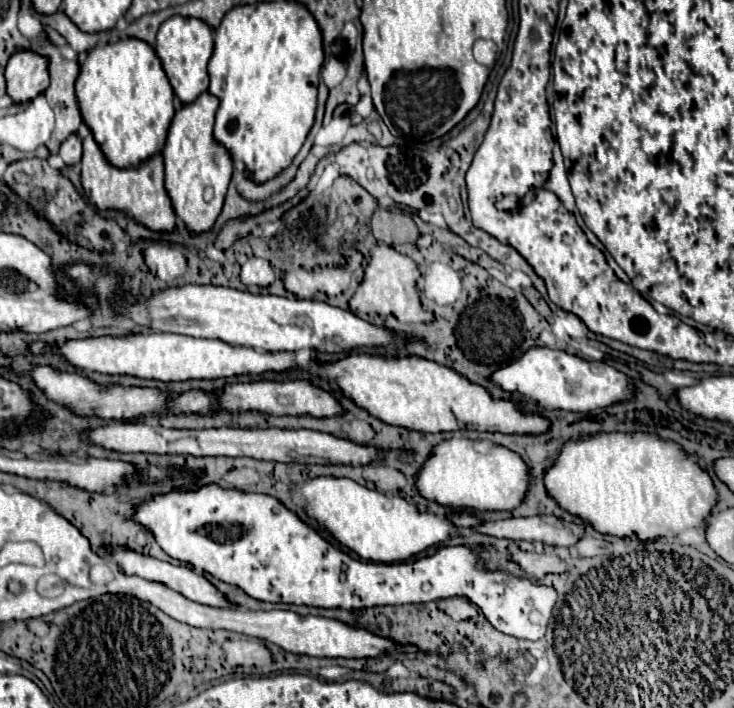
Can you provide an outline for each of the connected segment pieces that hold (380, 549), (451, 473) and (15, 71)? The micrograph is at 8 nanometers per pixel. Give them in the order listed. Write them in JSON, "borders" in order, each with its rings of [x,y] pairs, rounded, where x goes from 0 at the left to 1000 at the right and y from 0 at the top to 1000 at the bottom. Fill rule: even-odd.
{"borders":[[[[428,675],[409,689],[420,706],[420,726],[441,740],[452,757],[482,777],[490,788],[507,794],[545,794],[594,771],[624,751],[608,732],[583,723],[569,723],[564,712],[548,703],[526,703],[512,692],[501,692],[474,675]]],[[[616,619],[616,621],[605,621],[602,627],[597,627],[591,633],[589,644],[575,658],[567,684],[569,684],[569,692],[572,692],[575,701],[580,701],[583,706],[594,706],[597,712],[610,715],[610,718],[698,720],[698,718],[708,715],[711,701],[714,701],[714,695],[719,689],[719,661],[711,653],[711,647],[706,641],[695,638],[692,633],[673,630],[673,636],[668,641],[651,641],[635,619]]],[[[22,71],[8,90],[11,133],[19,144],[38,144],[57,133],[68,119],[65,79],[46,71]]]]}

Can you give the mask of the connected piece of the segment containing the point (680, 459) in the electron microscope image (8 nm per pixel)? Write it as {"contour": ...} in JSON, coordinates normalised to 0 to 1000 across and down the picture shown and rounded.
{"contour":[[[858,607],[858,610],[834,610],[834,613],[823,613],[823,610],[812,610],[812,613],[804,613],[798,619],[787,619],[787,621],[774,621],[766,627],[757,650],[741,664],[741,684],[744,684],[744,695],[747,701],[752,701],[766,720],[771,720],[774,726],[779,729],[787,729],[793,732],[796,737],[801,737],[812,751],[817,754],[831,754],[831,757],[839,757],[839,760],[869,760],[875,766],[880,763],[891,763],[891,760],[899,760],[899,757],[907,757],[910,751],[916,754],[924,754],[929,749],[937,749],[937,746],[951,746],[970,723],[970,718],[975,715],[978,709],[978,692],[970,681],[970,672],[965,664],[959,664],[954,658],[954,644],[951,641],[940,641],[929,627],[924,627],[921,621],[910,621],[910,619],[902,619],[896,613],[888,613],[888,610],[875,610],[875,607]]]}

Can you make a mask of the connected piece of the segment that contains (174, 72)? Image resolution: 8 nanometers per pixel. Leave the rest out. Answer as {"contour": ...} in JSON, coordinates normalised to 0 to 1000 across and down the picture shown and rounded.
{"contour":[[[234,23],[221,31],[213,54],[213,76],[221,85],[223,102],[240,130],[240,136],[256,147],[283,127],[283,88],[292,73],[292,42],[272,25]]]}

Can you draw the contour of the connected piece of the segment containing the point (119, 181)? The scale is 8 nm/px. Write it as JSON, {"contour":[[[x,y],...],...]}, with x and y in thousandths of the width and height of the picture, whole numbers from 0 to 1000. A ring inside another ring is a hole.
{"contour":[[[125,186],[114,195],[114,218],[109,232],[109,249],[112,263],[120,274],[120,280],[139,297],[155,294],[169,297],[180,308],[185,308],[191,316],[207,322],[207,325],[237,325],[240,319],[240,299],[234,294],[234,282],[223,266],[223,229],[218,218],[204,220],[188,234],[180,237],[161,237],[150,232],[139,209],[131,203]]]}

